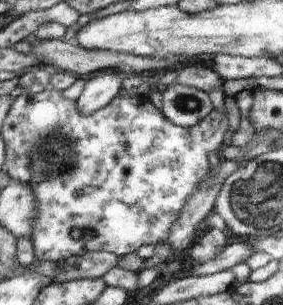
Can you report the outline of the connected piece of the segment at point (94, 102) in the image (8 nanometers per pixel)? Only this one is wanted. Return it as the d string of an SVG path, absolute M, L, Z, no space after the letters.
M115 71L99 73L86 81L85 88L75 105L81 110L83 115L93 115L99 109L109 105L114 97L121 91L121 82L123 75Z

